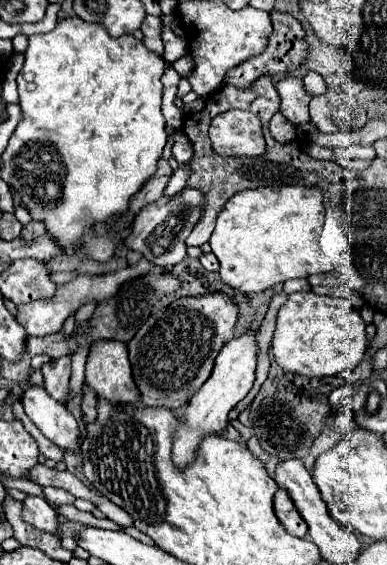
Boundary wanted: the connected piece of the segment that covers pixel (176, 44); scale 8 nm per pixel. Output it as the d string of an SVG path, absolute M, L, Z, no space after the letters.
M162 27L162 41L164 41L164 59L166 61L176 61L180 59L182 55L188 53L188 45L186 45L186 37L184 35L178 35L170 29L170 27Z

